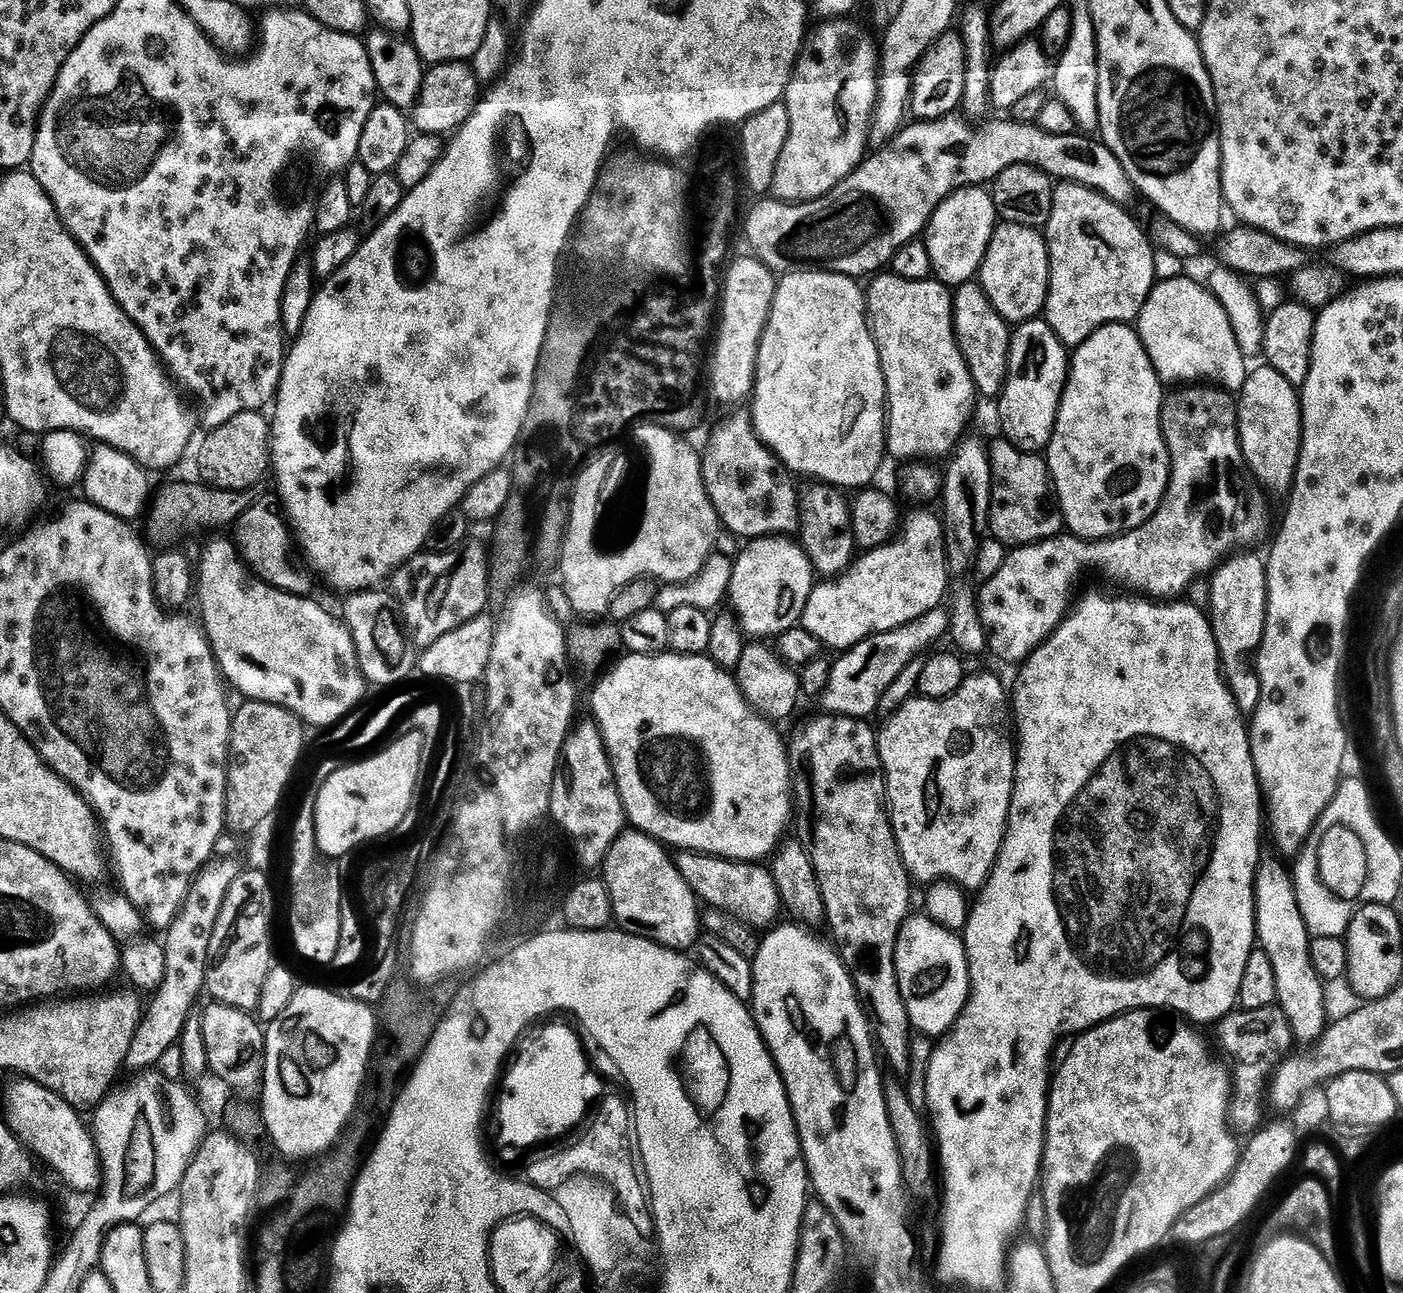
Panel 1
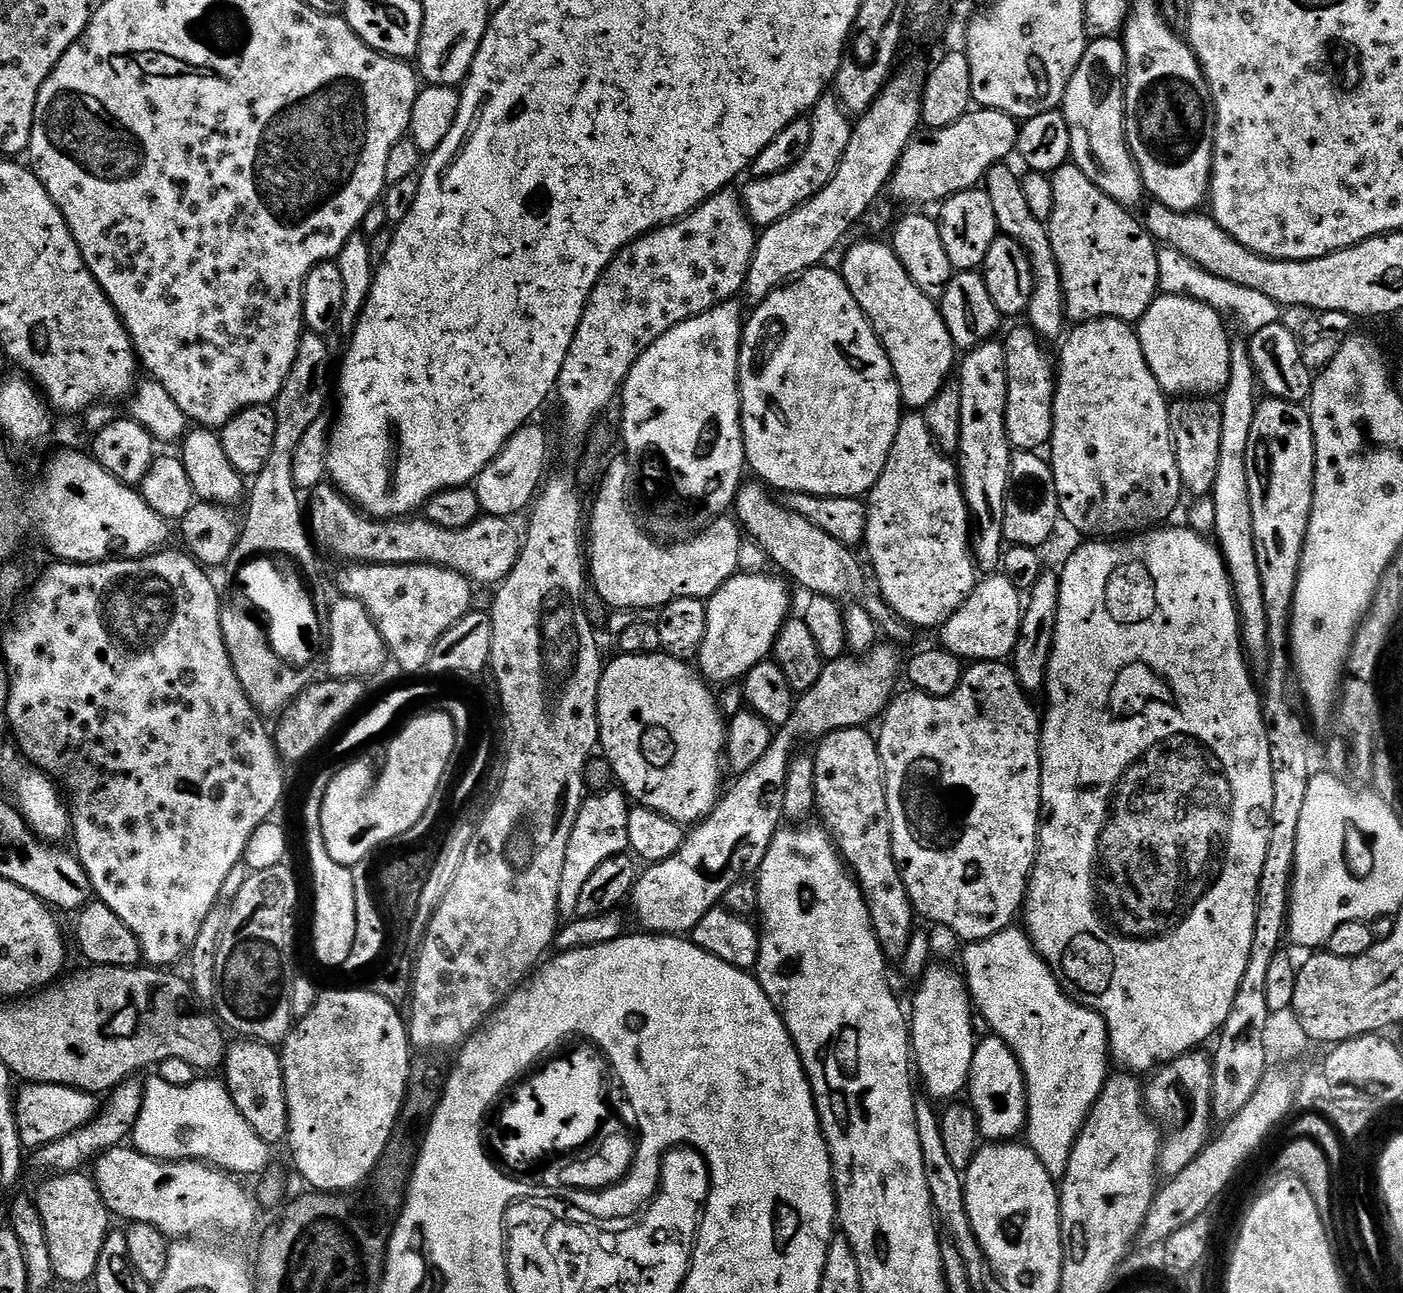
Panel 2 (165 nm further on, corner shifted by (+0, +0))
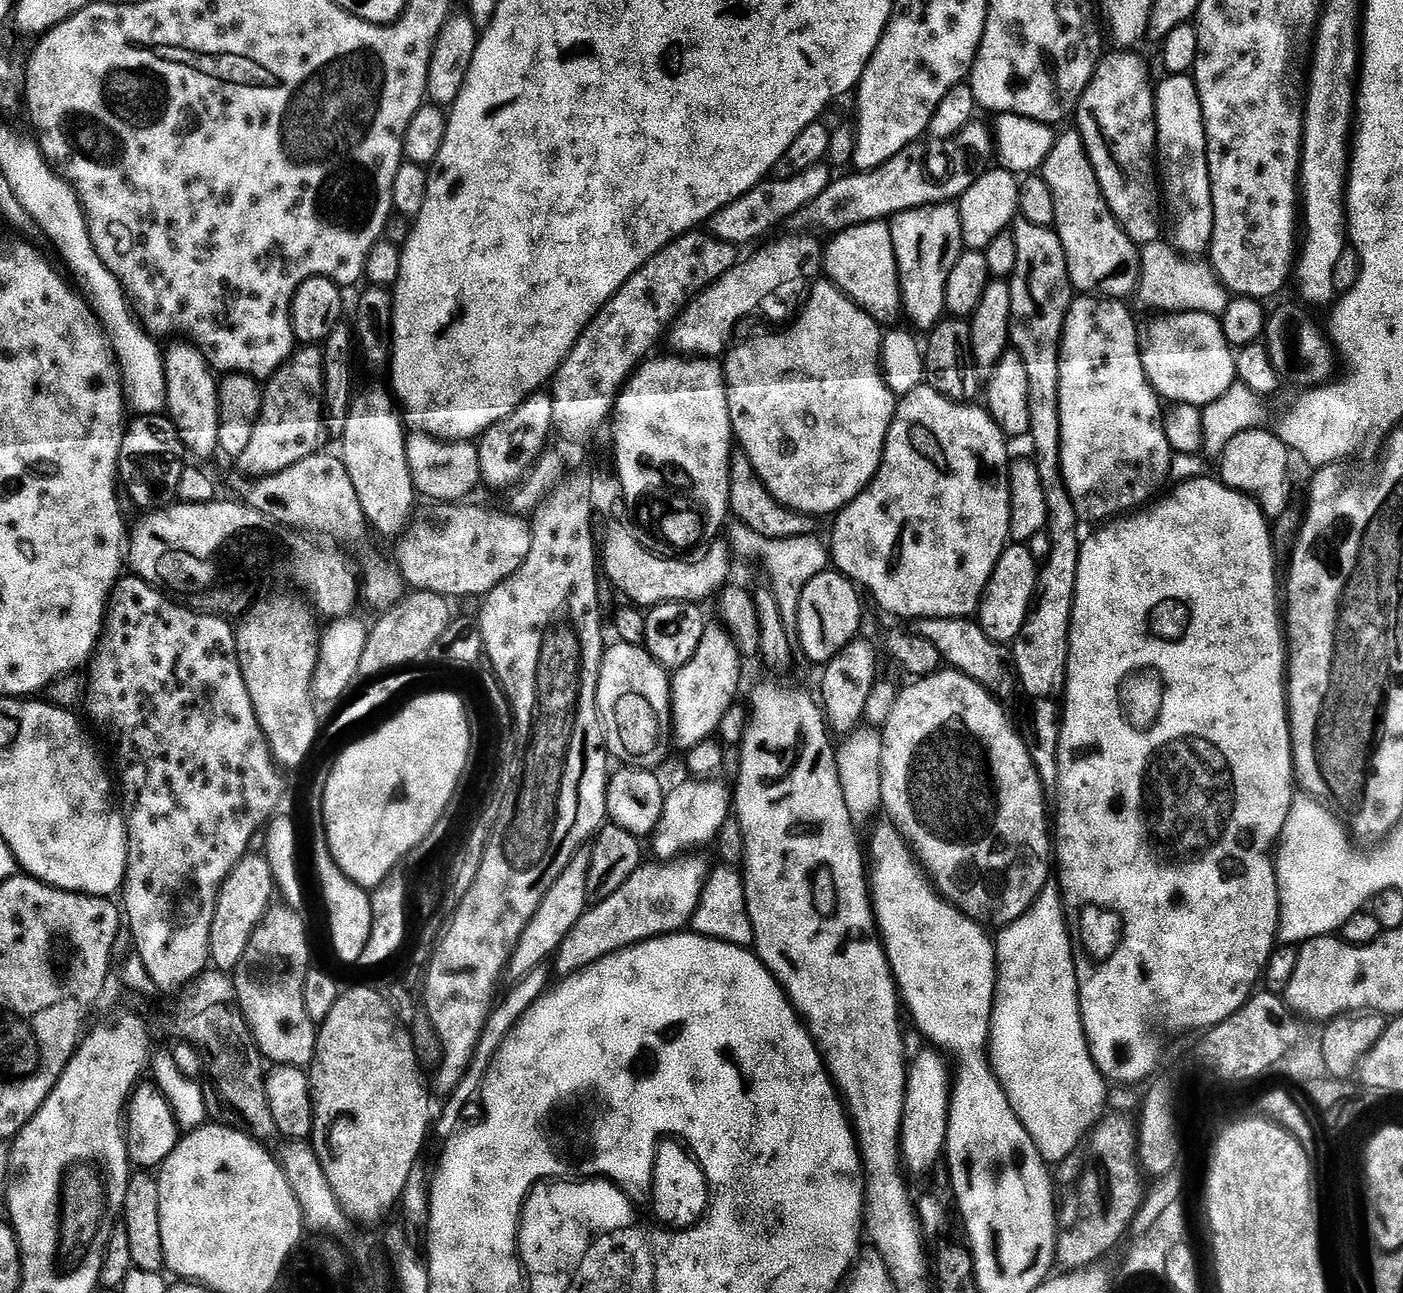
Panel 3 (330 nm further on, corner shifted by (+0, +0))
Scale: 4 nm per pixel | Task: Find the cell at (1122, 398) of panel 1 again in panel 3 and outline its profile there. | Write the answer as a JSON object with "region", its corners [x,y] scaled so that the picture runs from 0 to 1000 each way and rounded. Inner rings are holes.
{"region":[[[780,227],[768,228],[760,243],[758,261],[756,264],[756,323],[757,323],[757,360],[756,362],[758,364],[758,372],[763,379],[766,394],[770,398],[770,403],[773,406],[786,406],[788,404],[792,404],[802,398],[809,397],[810,394],[815,394],[819,388],[823,387],[828,383],[827,377],[833,371],[833,364],[835,363],[835,355],[837,355],[837,350],[830,332],[830,316],[827,316],[828,307],[824,305],[824,302],[821,301],[821,296],[818,295],[818,290],[813,276],[814,260],[811,254],[810,257],[810,247],[803,236],[801,232],[785,230]]]}

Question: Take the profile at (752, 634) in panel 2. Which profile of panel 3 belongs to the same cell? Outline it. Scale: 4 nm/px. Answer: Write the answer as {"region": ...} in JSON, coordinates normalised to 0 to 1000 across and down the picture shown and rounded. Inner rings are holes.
{"region":[[[505,482],[500,490],[500,497],[498,497],[498,503],[495,509],[489,512],[489,515],[481,517],[479,527],[479,565],[483,576],[485,575],[488,580],[493,579],[501,572],[511,568],[515,555],[517,549],[520,549],[525,544],[525,534],[527,532],[527,507],[528,502],[525,501],[522,494],[521,488],[512,482]]]}

